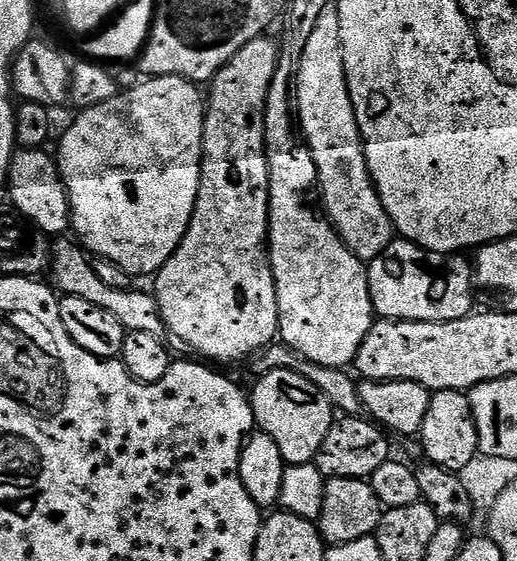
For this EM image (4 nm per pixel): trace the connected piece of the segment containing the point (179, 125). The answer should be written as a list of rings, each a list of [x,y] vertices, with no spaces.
[[[148,77],[142,83],[144,85],[135,85],[132,89],[124,88],[105,103],[97,103],[93,107],[76,112],[75,122],[64,131],[63,138],[59,141],[59,153],[57,152],[59,173],[63,176],[71,203],[71,229],[76,233],[74,236],[78,238],[88,254],[117,263],[135,279],[145,276],[146,273],[148,275],[158,273],[159,268],[171,258],[173,251],[177,251],[189,227],[195,210],[203,166],[203,118],[205,116],[205,97],[204,94],[199,94],[200,86],[196,82],[188,81],[186,77]]]

